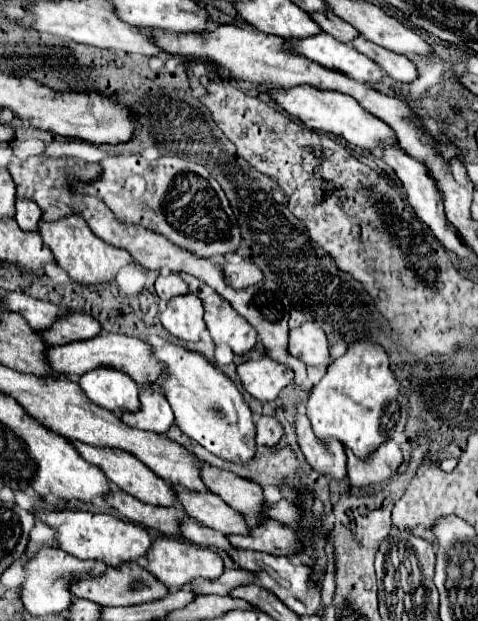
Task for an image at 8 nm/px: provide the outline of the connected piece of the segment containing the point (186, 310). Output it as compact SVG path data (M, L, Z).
M193 293L177 295L165 303L165 311L159 315L161 325L181 341L199 341L205 331L201 299Z

